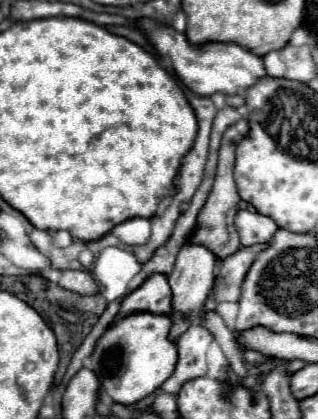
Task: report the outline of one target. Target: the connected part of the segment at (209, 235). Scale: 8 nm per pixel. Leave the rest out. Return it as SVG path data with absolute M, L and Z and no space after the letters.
M243 118L225 130L223 140L221 140L221 150L219 150L219 166L217 166L215 184L213 184L209 200L203 206L203 210L199 214L199 222L197 222L197 226L205 226L205 230L201 230L201 234L197 234L197 242L205 242L205 246L209 246L213 250L213 254L217 254L219 258L227 258L229 254L239 250L239 234L237 234L237 230L233 226L233 220L235 220L235 214L239 212L241 198L239 198L237 188L235 188L233 168L235 168L235 148L237 148L237 142L247 132L249 132L249 124Z

